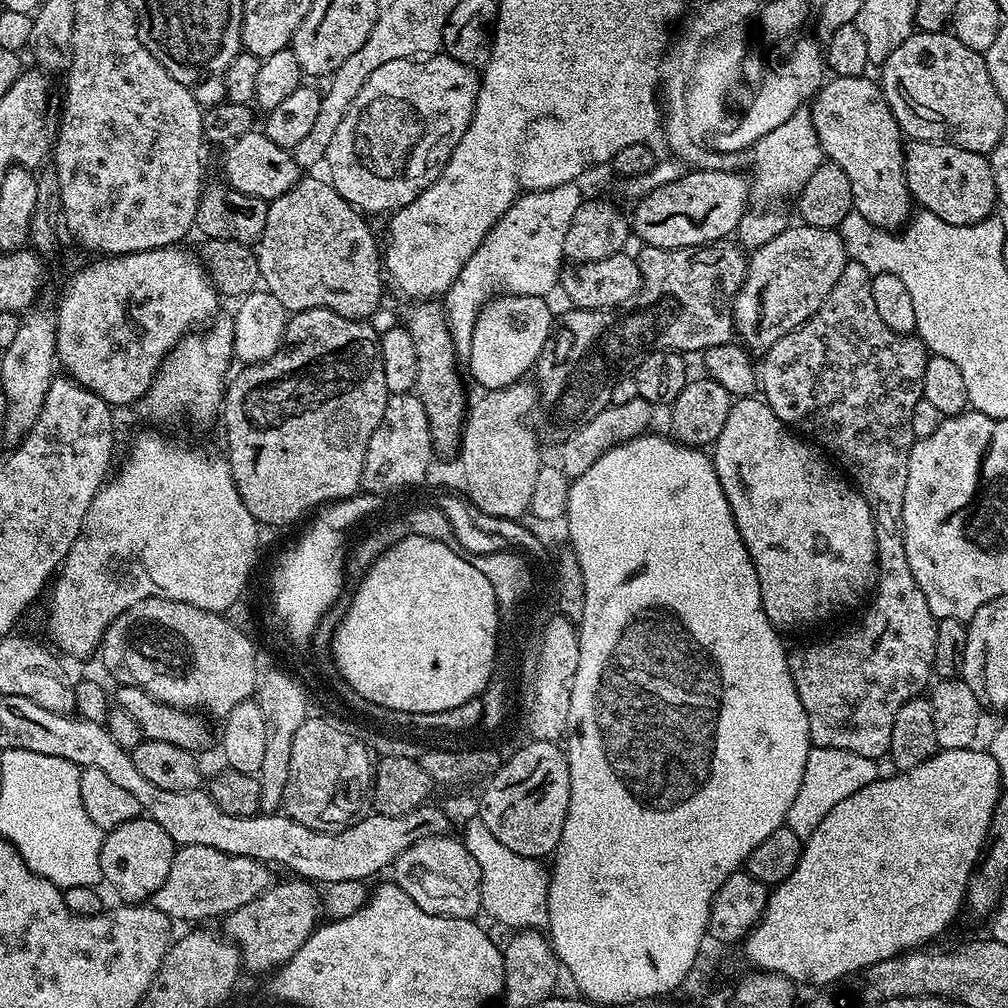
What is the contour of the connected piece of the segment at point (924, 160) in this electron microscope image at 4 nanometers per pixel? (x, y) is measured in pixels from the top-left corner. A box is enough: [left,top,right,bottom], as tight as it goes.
[904,140,998,226]

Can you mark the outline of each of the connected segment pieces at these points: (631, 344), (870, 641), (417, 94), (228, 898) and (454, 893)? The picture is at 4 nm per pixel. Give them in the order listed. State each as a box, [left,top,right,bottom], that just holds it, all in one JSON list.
[[535,238,748,430],[758,263,937,761],[324,54,479,214],[150,844,272,922],[391,834,482,920]]

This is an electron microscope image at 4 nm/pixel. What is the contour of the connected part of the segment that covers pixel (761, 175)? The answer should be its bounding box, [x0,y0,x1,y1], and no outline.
[746,107,825,202]

